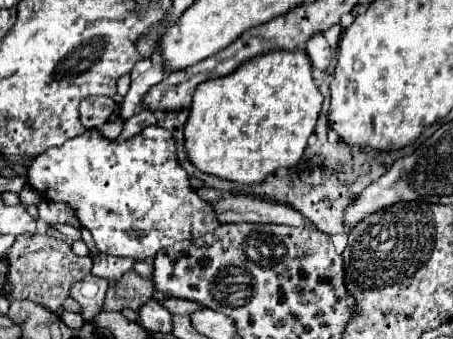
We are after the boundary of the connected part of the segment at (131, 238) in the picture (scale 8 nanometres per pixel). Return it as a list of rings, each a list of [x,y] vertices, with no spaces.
[[[145,127],[139,135],[125,141],[115,141],[97,129],[89,129],[83,135],[37,155],[31,161],[27,179],[29,185],[43,195],[43,199],[69,205],[79,223],[91,231],[97,249],[105,255],[147,261],[155,259],[163,247],[171,247],[185,239],[199,239],[219,227],[213,205],[195,193],[187,171],[179,163],[175,137],[163,127]]]

